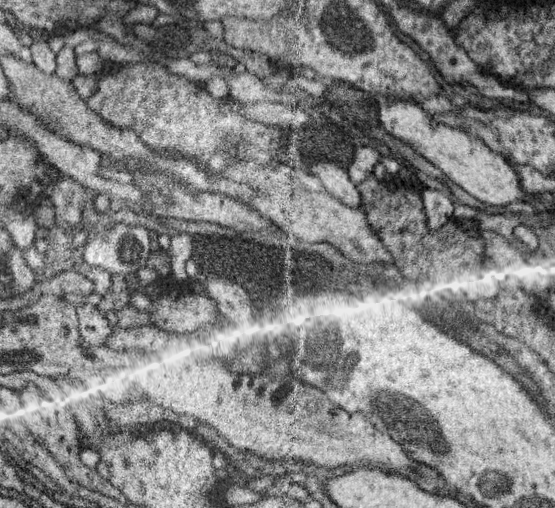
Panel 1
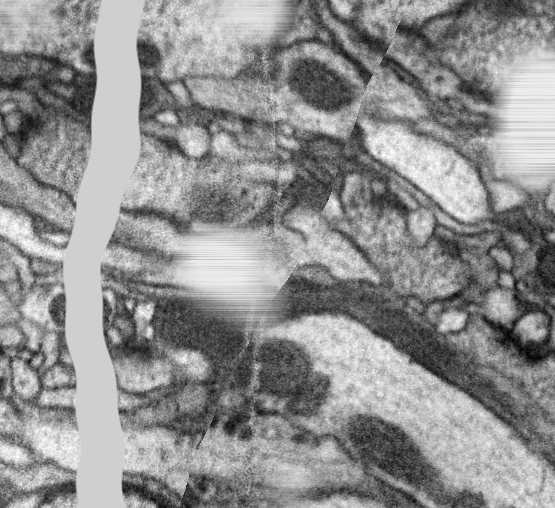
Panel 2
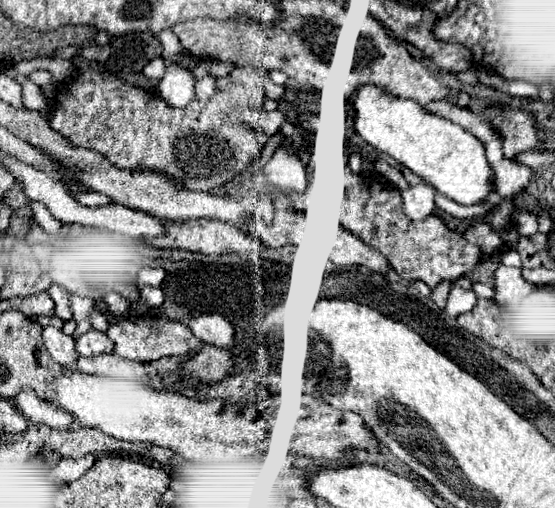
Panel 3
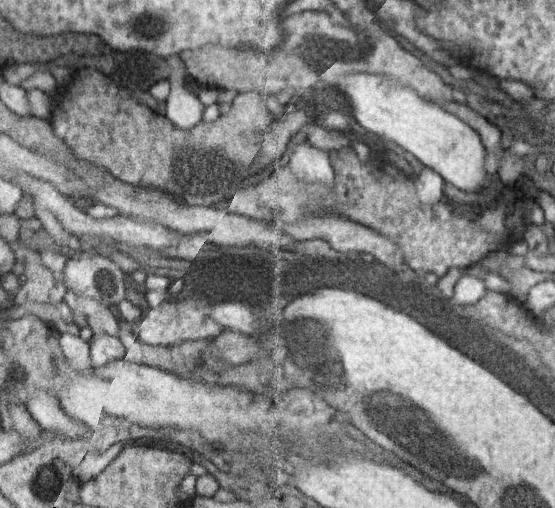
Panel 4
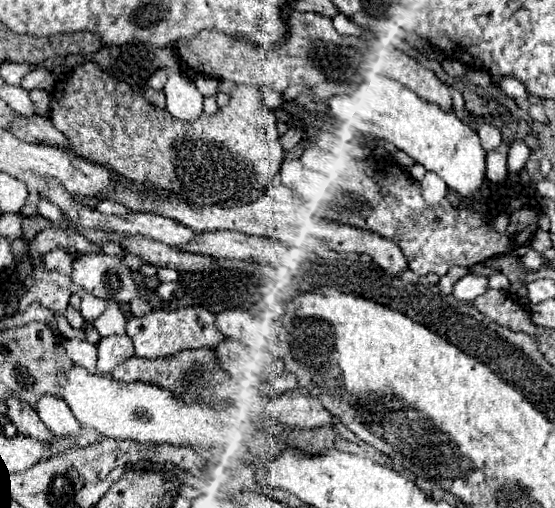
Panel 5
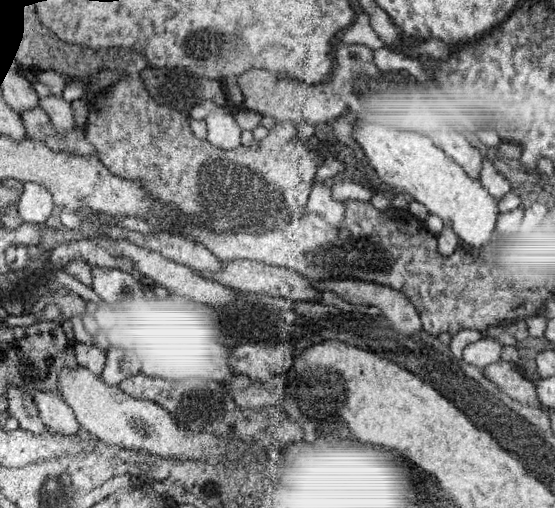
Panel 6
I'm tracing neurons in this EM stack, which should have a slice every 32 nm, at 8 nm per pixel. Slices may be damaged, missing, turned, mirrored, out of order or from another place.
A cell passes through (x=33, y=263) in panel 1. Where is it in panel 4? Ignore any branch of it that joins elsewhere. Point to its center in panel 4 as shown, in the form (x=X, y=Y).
(x=11, y=283)

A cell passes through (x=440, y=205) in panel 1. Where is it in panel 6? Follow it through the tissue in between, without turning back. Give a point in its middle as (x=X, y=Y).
(x=448, y=240)

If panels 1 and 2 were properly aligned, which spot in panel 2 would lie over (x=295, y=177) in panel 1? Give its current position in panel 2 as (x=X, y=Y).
(x=276, y=233)

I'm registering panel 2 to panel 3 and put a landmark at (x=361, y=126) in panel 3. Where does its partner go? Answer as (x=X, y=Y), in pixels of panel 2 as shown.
(x=365, y=143)

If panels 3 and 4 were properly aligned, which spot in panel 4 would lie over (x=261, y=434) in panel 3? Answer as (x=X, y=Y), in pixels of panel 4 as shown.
(x=274, y=427)

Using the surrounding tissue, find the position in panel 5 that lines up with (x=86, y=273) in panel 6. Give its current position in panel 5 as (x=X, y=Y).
(x=66, y=262)

